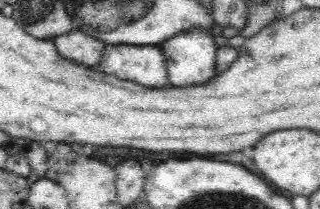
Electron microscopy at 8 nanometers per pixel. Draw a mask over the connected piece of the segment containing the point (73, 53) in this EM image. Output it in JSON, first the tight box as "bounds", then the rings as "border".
{"bounds":[52,29,107,68],"border":[[[80,29],[58,36],[52,40],[61,57],[94,68],[98,65],[107,45],[83,33]]]}

